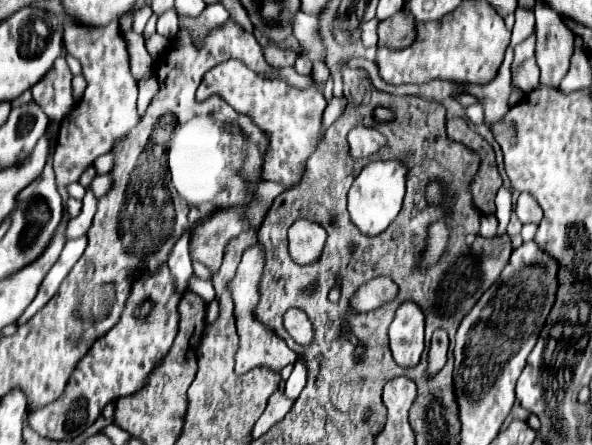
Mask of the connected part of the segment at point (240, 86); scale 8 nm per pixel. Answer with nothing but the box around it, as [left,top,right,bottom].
[196,60,326,188]

